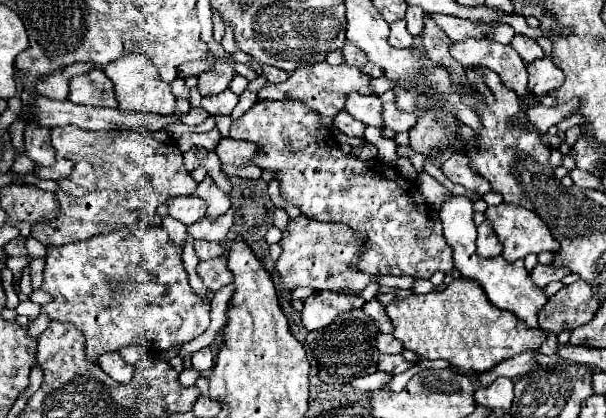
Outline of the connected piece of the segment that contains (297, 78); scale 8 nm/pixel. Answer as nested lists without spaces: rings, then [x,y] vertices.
[[[315,63],[315,65],[307,65],[307,67],[299,67],[297,71],[293,71],[289,75],[289,79],[285,83],[269,83],[265,87],[259,89],[257,97],[259,99],[301,99],[303,103],[309,103],[309,107],[313,107],[317,113],[335,117],[341,109],[345,109],[345,95],[349,91],[357,91],[357,93],[371,93],[369,91],[369,75],[359,71],[357,67],[349,67],[349,65],[339,65],[333,67],[329,63]]]

